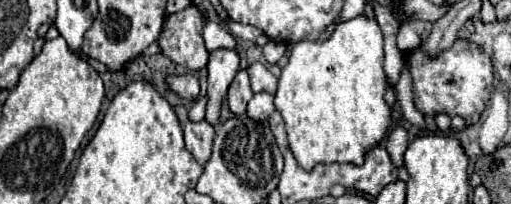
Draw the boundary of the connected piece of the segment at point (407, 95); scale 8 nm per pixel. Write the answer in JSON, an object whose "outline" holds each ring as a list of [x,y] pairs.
{"outline":[[[405,61],[405,65],[403,65],[403,71],[401,71],[401,77],[395,85],[395,91],[397,91],[397,99],[399,99],[399,105],[401,105],[403,117],[409,123],[425,129],[423,115],[415,109],[415,103],[413,103],[413,79],[411,79],[411,73],[409,73],[409,61]]]}

